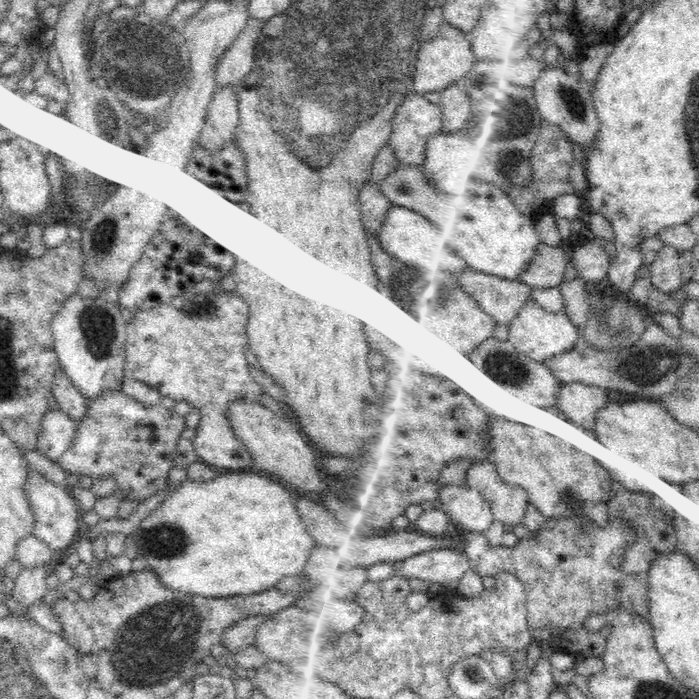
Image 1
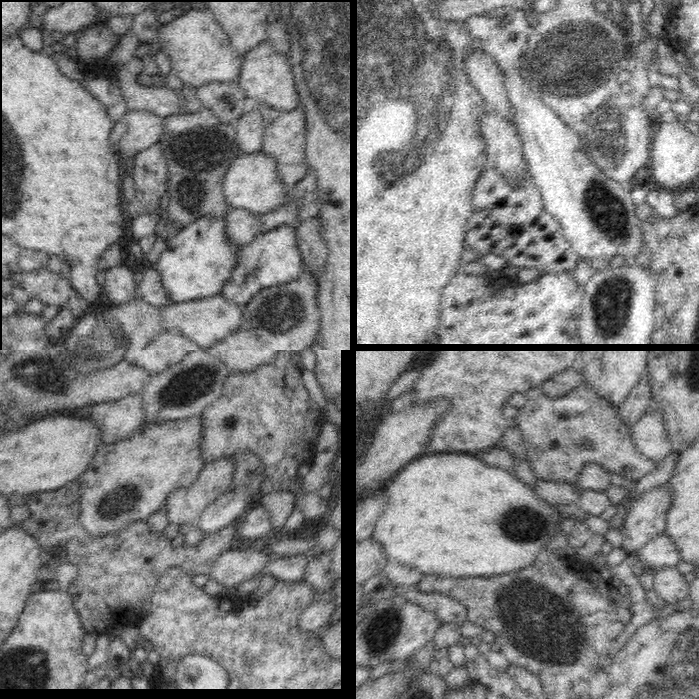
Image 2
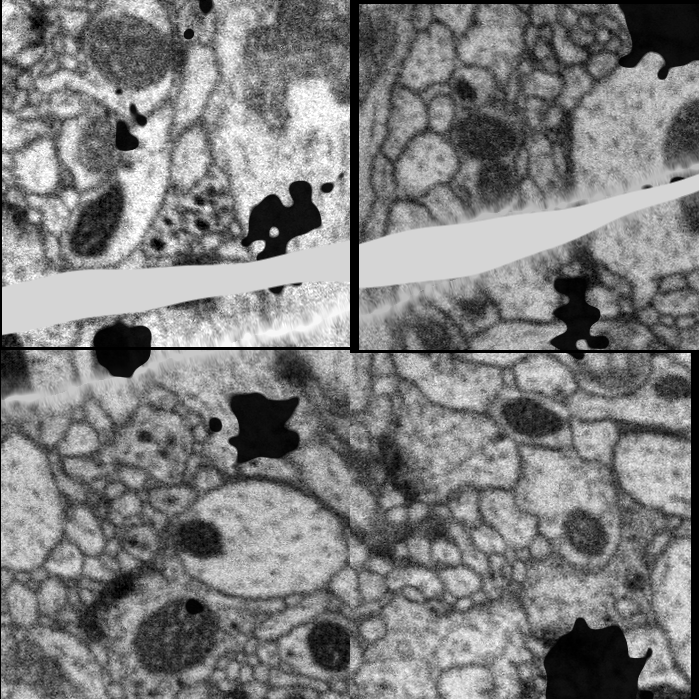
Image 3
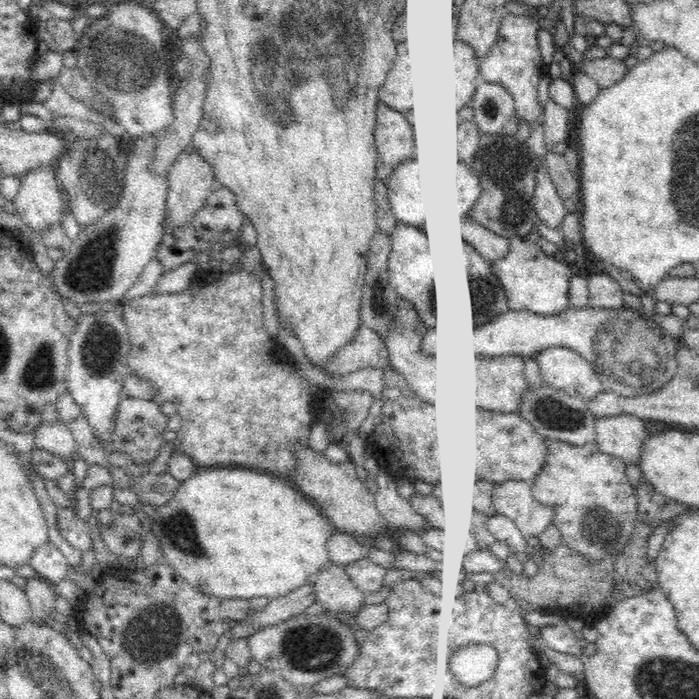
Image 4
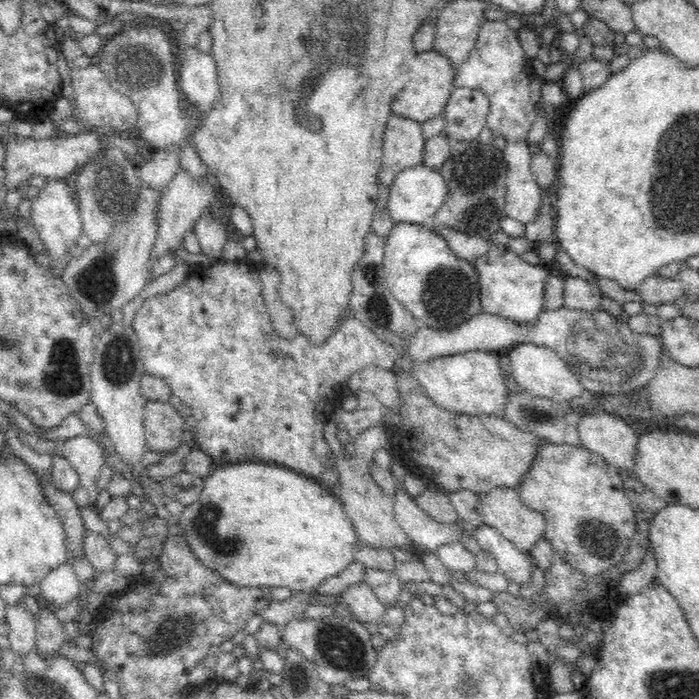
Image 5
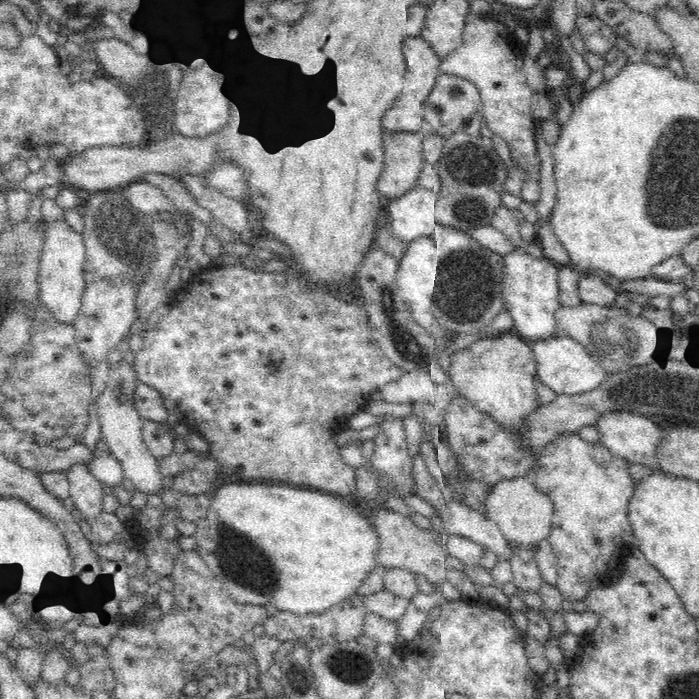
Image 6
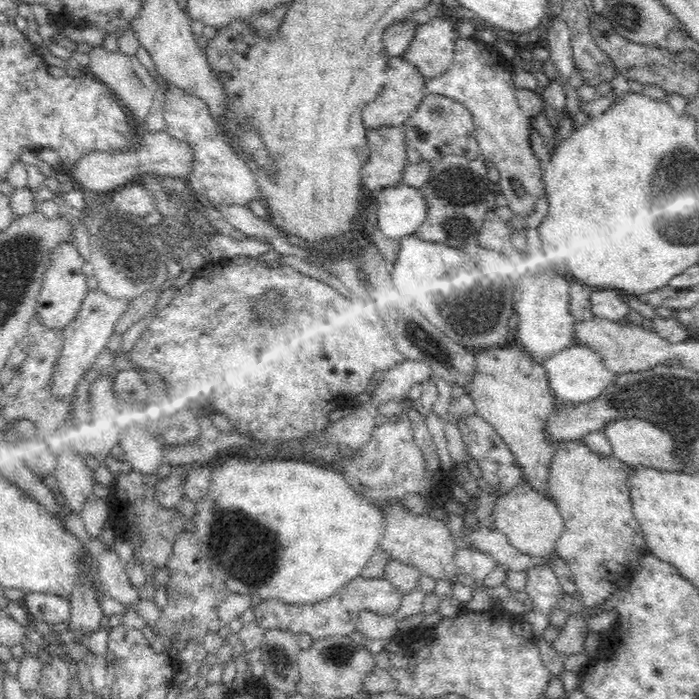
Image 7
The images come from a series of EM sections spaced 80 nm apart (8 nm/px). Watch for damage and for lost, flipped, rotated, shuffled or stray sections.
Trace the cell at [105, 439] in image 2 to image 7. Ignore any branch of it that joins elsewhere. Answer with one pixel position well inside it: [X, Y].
[637, 442]

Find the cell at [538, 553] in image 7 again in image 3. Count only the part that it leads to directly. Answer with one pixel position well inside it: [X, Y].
[498, 508]

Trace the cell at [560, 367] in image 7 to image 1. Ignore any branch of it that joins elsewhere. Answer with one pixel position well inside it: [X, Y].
[540, 335]

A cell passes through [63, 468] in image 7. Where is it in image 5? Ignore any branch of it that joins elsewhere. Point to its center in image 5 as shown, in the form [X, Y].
[86, 457]

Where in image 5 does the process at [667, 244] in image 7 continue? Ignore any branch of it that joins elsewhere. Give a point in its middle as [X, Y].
[649, 173]

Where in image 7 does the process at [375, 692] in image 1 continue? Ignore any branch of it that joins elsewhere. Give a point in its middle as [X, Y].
[479, 654]

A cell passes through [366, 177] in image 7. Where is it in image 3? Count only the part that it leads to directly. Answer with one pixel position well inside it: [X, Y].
[409, 116]

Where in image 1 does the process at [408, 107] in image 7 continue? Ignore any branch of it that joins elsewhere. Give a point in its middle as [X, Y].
[442, 62]

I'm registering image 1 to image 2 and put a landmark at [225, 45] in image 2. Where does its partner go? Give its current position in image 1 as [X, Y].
[482, 28]

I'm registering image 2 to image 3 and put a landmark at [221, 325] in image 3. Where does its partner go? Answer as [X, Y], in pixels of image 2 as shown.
[486, 307]

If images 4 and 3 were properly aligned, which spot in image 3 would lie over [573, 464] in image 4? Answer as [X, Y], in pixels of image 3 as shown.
[558, 474]

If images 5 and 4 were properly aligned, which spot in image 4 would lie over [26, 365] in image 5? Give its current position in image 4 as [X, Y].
[5, 365]

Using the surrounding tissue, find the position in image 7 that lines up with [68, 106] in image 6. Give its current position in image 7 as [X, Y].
[58, 104]

